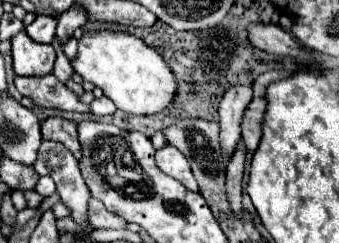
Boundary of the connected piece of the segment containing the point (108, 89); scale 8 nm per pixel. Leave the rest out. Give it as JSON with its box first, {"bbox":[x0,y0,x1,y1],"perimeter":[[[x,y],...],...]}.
{"bbox":[72,32,178,116],"perimeter":[[[92,32],[78,42],[78,58],[72,62],[74,70],[88,82],[102,88],[104,96],[114,100],[118,110],[134,116],[154,116],[172,106],[178,92],[174,72],[164,58],[140,38],[126,32]]]}

